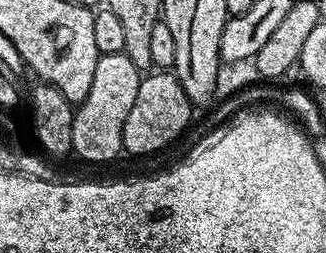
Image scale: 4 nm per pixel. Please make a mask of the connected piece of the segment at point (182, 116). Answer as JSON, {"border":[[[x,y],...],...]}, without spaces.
{"border":[[[155,70],[144,75],[137,86],[137,98],[133,107],[129,109],[129,118],[125,118],[125,130],[123,131],[123,152],[131,156],[151,156],[162,148],[167,148],[187,128],[191,120],[193,105],[191,99],[181,90],[181,82],[171,70]]]}

